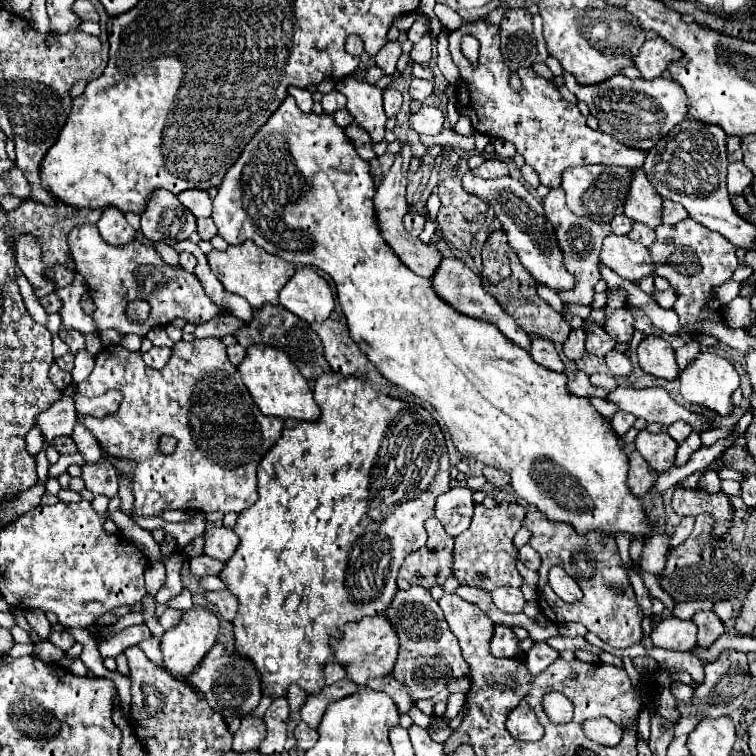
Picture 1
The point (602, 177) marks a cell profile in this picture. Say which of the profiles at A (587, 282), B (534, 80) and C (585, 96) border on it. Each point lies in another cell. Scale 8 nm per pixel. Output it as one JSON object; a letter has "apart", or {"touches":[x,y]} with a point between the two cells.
{"A":{"touches":[578,215]},"B":{"touches":[592,163]},"C":"apart"}

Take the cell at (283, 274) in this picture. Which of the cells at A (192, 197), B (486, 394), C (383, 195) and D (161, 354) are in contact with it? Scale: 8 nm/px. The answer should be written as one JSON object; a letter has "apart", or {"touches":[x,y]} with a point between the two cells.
{"A":"apart","B":{"touches":[266,251]},"C":"apart","D":"apart"}

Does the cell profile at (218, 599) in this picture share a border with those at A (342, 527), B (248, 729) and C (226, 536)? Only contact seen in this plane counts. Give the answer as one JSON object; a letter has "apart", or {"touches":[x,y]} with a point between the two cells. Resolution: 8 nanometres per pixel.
{"A":{"touches":[237,601]},"B":"apart","C":"apart"}

